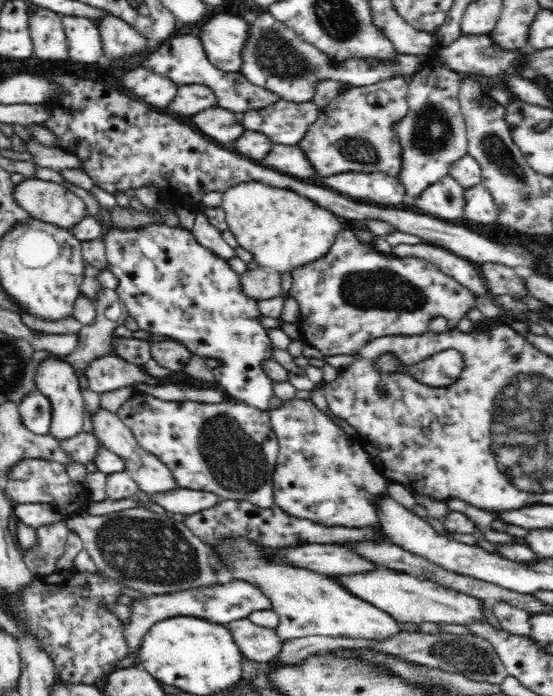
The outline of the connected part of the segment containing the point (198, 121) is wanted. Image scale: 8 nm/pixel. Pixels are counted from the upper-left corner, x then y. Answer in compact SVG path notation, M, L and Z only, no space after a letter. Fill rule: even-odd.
M224 108L207 109L206 112L193 115L191 120L194 121L196 128L200 128L200 133L224 144L238 140L246 130L242 122L238 120L238 114Z

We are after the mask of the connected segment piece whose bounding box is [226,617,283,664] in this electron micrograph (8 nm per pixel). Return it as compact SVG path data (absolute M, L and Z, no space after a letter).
M248 617L226 624L241 654L252 661L264 664L272 661L283 647L283 642L275 629L258 626Z

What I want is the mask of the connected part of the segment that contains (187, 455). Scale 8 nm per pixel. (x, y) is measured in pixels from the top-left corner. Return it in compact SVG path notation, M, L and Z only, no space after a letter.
M137 393L118 410L120 420L130 428L139 446L168 466L178 488L206 490L224 500L246 500L262 508L274 508L273 475L277 466L279 443L272 430L268 410L254 408L242 401L227 399L220 403L164 401Z

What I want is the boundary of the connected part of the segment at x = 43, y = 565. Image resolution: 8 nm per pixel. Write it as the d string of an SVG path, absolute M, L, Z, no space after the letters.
M65 520L42 525L36 530L40 546L24 550L22 556L24 563L35 576L46 578L56 572L56 561L64 554L68 531Z

